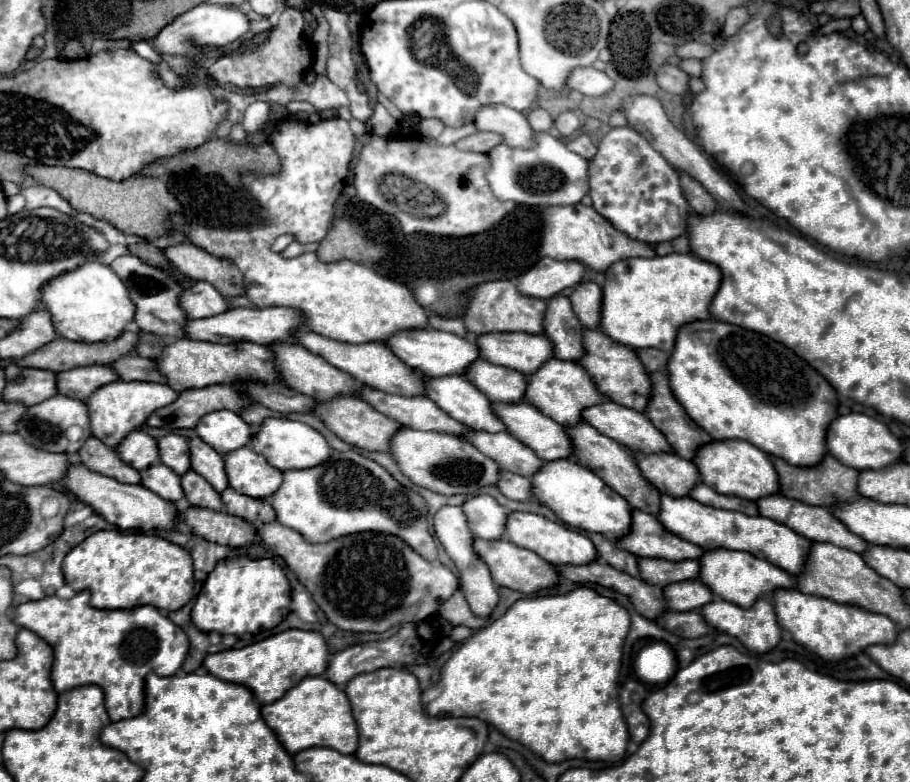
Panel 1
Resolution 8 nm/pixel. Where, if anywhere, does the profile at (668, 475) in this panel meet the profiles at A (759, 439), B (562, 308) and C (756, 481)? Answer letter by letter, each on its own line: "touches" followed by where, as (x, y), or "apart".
A: apart
B: apart
C: touches (698, 470)

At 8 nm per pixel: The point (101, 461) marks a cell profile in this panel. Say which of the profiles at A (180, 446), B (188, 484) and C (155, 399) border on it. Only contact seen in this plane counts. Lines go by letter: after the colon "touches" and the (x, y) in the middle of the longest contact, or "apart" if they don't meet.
A: apart
B: apart
C: touches (103, 442)

